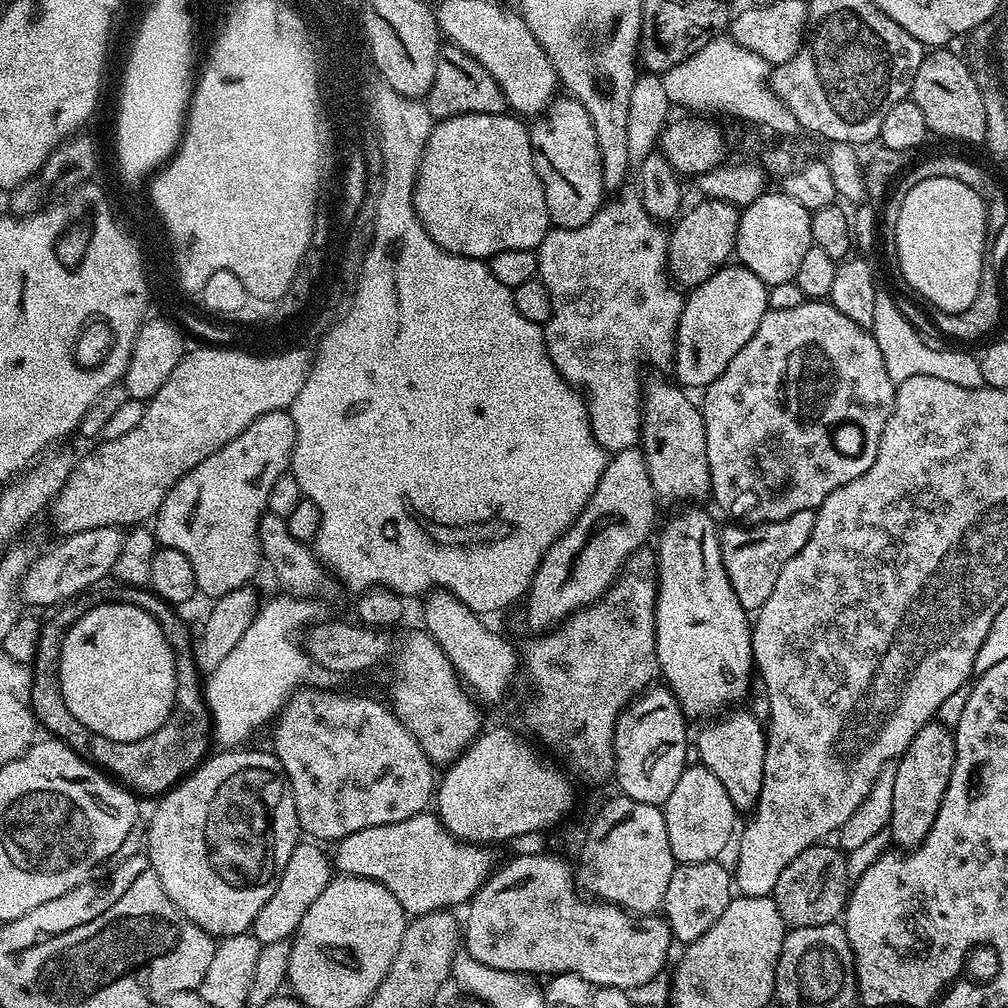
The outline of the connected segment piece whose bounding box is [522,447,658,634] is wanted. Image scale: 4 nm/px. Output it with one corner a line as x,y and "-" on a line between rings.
635,447
615,453
578,518
546,550
523,597
524,624
532,634
559,625
607,592
625,560
645,547
644,539
656,520
656,503
643,451

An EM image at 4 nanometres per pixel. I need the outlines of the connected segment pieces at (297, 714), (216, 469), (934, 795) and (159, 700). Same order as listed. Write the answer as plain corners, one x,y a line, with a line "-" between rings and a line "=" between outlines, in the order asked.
308,687
293,692
280,709
274,747
274,755
292,787
301,833
309,832
316,842
335,842
370,826
402,822
433,803
438,787
437,773
432,773
434,765
387,703
379,704
368,696
343,696
340,692
=
291,411
267,412
254,418
254,422
238,434
238,438
226,442
226,446
210,454
210,458
198,462
198,466
194,466
194,470
190,470
166,494
154,517
154,535
163,547
182,550
182,554
190,558
201,597
219,598
245,587
251,581
248,579
255,574
256,567
262,564
258,538
260,519
266,515
274,482
289,471
295,445
296,427
=
939,722
923,724
910,746
895,761
893,810
890,833
899,847
911,850
921,844
934,822
944,797
956,757
956,741
951,727
=
115,602
96,604
68,627
64,635
60,681
62,698
66,698
70,714
74,714
82,726
90,726
90,730
114,742
134,742
146,738
146,734
154,734
172,715
172,706
176,703
176,655
166,642
166,634
162,634
162,626
158,626
146,610

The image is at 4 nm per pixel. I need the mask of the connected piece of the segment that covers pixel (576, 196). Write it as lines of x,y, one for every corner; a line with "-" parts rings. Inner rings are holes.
564,94
531,121
528,129
534,166
546,194
549,221
558,228
586,226
605,203
602,182
602,158
598,154
598,138
594,138
594,122
583,106
571,95

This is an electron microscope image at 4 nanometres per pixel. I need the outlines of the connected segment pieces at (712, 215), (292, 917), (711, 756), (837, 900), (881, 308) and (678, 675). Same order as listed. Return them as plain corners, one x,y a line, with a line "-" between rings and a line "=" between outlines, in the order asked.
701,199
675,221
668,238
668,270
677,285
691,290
706,282
718,269
729,263
736,246
740,212
736,205
=
316,842
297,843
294,854
290,854
290,862
286,862
286,870
282,870
282,879
274,890
270,902
258,910
258,918
254,918
250,929
252,937
259,944
266,945
270,942
291,941
295,936
298,926
302,922
306,910
310,910
310,902
326,890
326,886
334,879
334,864
323,852
321,845
=
732,712
729,716
721,715
721,720
713,719
700,733
694,736
694,752
700,755
699,763
726,786
730,802
737,810
751,810
756,807
756,799
762,786
762,770
766,754
766,728
756,721
752,712
=
828,842
811,844
790,862
790,866
786,866
786,870
782,870
782,874
778,874
771,898
789,929
826,926
843,917
850,891
846,857
839,847
831,848
=
884,294
877,295
874,302
874,322
870,331
874,342
878,342
878,350
882,350
882,362
886,362
886,374
890,374
896,385
906,382
906,378
915,376
942,378
963,388
978,388
984,384
980,373
980,361
975,355
951,350
930,350
930,346
926,346
926,342
918,338
914,326
910,326
910,322
902,318
899,303
=
688,506
685,512
680,512
677,516
672,516
664,524
664,529
660,532
660,541
654,545
656,554
656,579
658,587
656,589
656,662
658,672
661,677
665,676
667,687
672,689
676,696
676,702
680,706
685,717
708,716
719,713
723,704
732,704
735,700
740,700
748,692
748,675
754,672
754,661
752,658
752,624
749,613
738,602
738,594
734,594
734,586
724,569
724,559
720,553
720,532
716,524
712,521
712,516
708,512
703,512
700,506

